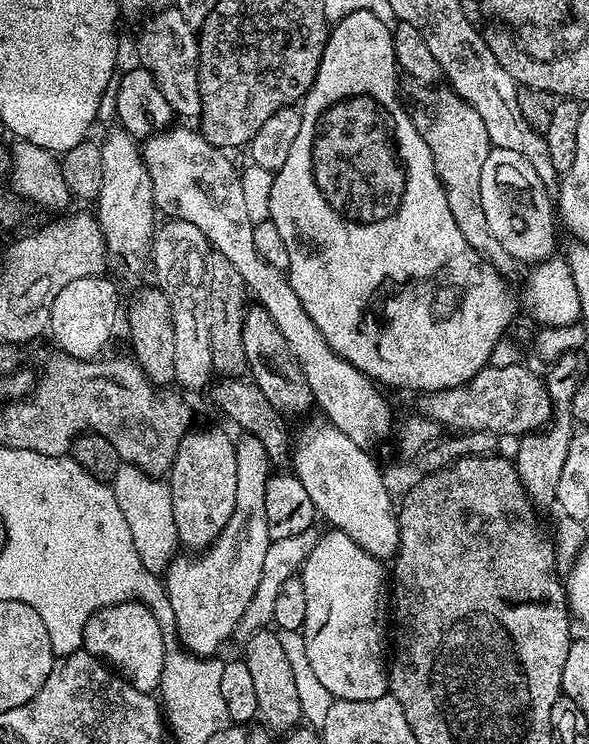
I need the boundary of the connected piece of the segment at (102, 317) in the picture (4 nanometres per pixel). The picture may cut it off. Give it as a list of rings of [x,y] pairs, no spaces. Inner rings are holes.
[[[108,276],[78,278],[58,294],[51,307],[49,333],[61,353],[76,360],[97,359],[112,336],[118,316],[118,290]]]

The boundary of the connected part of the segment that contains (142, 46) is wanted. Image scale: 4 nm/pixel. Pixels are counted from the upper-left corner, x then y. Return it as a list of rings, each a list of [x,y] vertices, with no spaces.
[[[174,6],[160,10],[138,40],[139,65],[148,70],[158,82],[158,90],[170,102],[177,117],[200,115],[200,91],[198,90],[198,66],[200,65],[199,37]]]

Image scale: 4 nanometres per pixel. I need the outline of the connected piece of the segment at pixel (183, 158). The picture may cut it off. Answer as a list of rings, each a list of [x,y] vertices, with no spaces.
[[[176,127],[149,136],[142,144],[144,165],[154,190],[157,213],[194,222],[194,226],[206,234],[209,245],[238,269],[255,303],[264,308],[266,314],[274,318],[278,330],[282,330],[286,346],[290,346],[302,374],[306,374],[306,380],[310,382],[315,407],[324,411],[321,412],[323,419],[342,430],[350,442],[358,442],[358,446],[363,448],[372,446],[375,440],[386,439],[391,432],[393,435],[392,408],[380,393],[383,391],[367,374],[336,355],[326,338],[322,338],[322,330],[318,330],[310,314],[306,314],[302,302],[298,302],[298,294],[294,294],[287,275],[270,266],[270,262],[258,254],[258,246],[254,246],[254,223],[245,207],[240,172],[228,157],[231,155],[225,149],[215,148],[206,142],[199,131]]]

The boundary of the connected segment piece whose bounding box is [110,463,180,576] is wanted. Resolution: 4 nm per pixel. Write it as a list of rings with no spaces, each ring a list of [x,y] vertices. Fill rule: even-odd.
[[[121,463],[110,483],[118,506],[125,515],[130,534],[134,537],[134,548],[143,568],[149,575],[163,575],[175,559],[180,544],[177,526],[174,524],[172,495],[167,483],[142,471],[141,468],[134,467],[133,464],[126,463]]]

